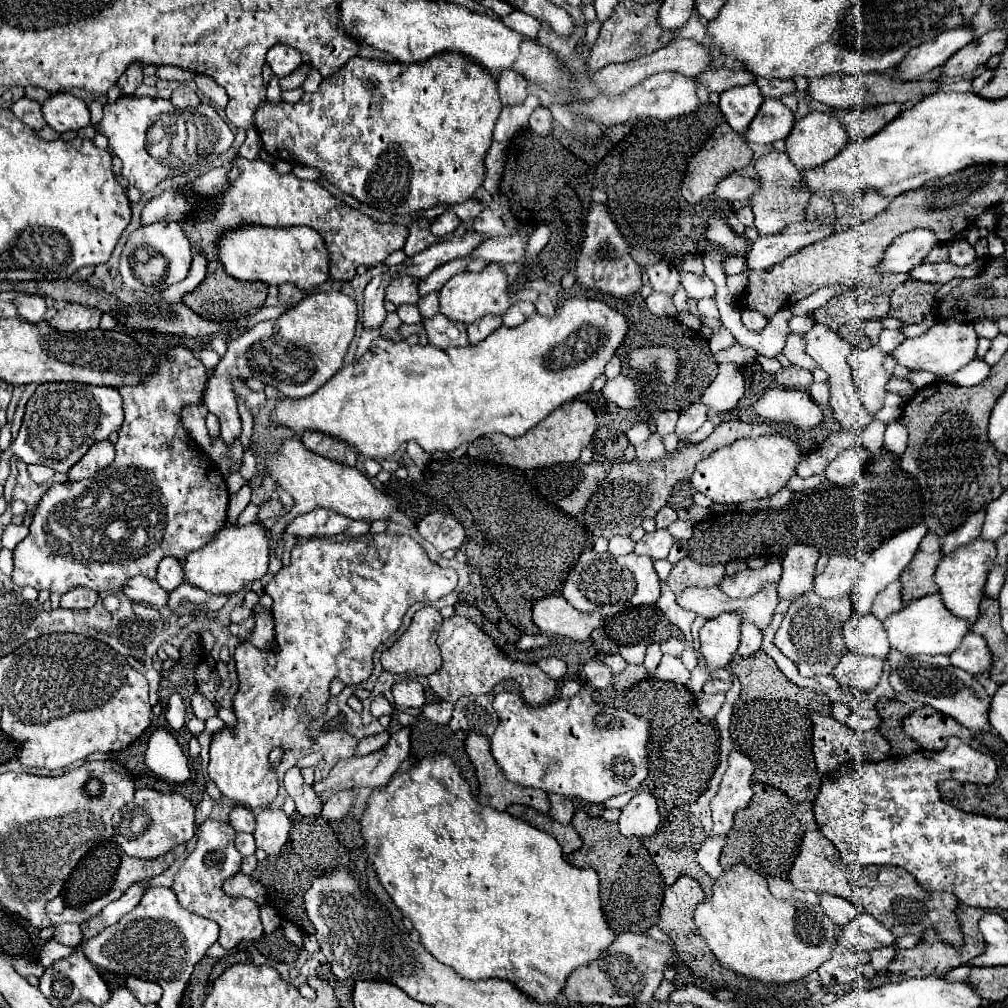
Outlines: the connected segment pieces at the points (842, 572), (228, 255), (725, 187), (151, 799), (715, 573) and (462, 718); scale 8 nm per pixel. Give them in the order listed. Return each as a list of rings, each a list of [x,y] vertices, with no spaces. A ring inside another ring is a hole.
[[[831,555],[824,572],[814,578],[814,592],[822,598],[838,598],[854,590],[860,562],[852,556]]]
[[[246,226],[246,230],[234,230],[234,234],[226,234],[222,238],[222,246],[218,246],[218,258],[222,260],[226,272],[236,280],[246,282],[264,282],[268,286],[282,286],[282,284],[294,284],[302,292],[310,294],[318,286],[330,280],[328,272],[328,250],[322,242],[320,234],[312,228],[304,226],[292,226],[292,228],[260,228],[260,226]]]
[[[730,174],[716,186],[716,194],[724,200],[750,200],[760,190],[760,180],[756,178],[744,178],[738,174]]]
[[[136,790],[134,800],[114,814],[114,836],[118,846],[134,858],[152,860],[178,844],[186,844],[196,834],[194,806],[180,794],[162,794],[156,790]]]
[[[682,558],[672,566],[670,578],[666,580],[672,592],[680,592],[688,586],[716,586],[724,576],[724,566],[702,566],[690,558]]]
[[[464,696],[454,704],[454,716],[448,726],[452,730],[476,732],[490,738],[498,722],[500,720],[492,708],[490,696]]]

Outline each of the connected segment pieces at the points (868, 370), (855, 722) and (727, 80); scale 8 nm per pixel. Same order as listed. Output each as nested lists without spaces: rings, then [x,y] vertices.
[[[870,346],[864,350],[854,350],[848,360],[854,376],[854,384],[860,392],[860,400],[870,414],[882,408],[886,396],[888,376],[882,366],[884,356],[886,354],[878,346]]]
[[[856,710],[848,718],[848,726],[856,732],[876,730],[880,726],[880,716],[876,710]]]
[[[710,70],[710,72],[702,72],[698,78],[698,82],[704,82],[706,88],[710,92],[726,92],[734,86],[748,86],[748,84],[756,84],[756,76],[746,72],[746,70]]]

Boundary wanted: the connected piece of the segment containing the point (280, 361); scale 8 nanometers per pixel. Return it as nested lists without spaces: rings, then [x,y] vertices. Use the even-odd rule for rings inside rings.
[[[336,290],[316,292],[304,296],[298,306],[286,310],[280,318],[258,322],[252,330],[232,340],[228,344],[228,352],[222,356],[222,360],[210,374],[202,398],[208,412],[216,414],[220,420],[222,442],[234,444],[242,428],[232,392],[234,378],[258,378],[260,382],[268,382],[284,396],[292,398],[310,396],[342,368],[344,356],[356,332],[356,320],[358,306],[350,296]]]

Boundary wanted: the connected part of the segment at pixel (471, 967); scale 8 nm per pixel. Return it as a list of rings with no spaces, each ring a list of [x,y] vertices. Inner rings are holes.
[[[442,754],[426,756],[408,772],[394,774],[392,780],[384,788],[376,790],[370,796],[368,808],[366,808],[364,816],[360,818],[360,826],[362,826],[362,836],[366,838],[366,844],[370,848],[368,858],[374,862],[378,880],[382,882],[382,886],[386,888],[386,892],[390,894],[394,904],[404,912],[404,916],[408,916],[412,920],[414,928],[420,932],[420,942],[424,944],[424,948],[436,960],[444,962],[454,972],[458,972],[462,978],[468,978],[468,980],[484,980],[484,978],[508,980],[518,990],[522,990],[528,998],[532,998],[536,1002],[560,1004],[560,998],[564,998],[564,988],[566,988],[568,976],[576,968],[598,960],[600,954],[608,950],[610,942],[616,940],[616,934],[608,926],[604,912],[602,912],[602,906],[600,906],[600,886],[598,886],[596,872],[592,868],[570,866],[562,858],[562,850],[560,850],[558,842],[550,834],[526,824],[524,820],[512,818],[506,812],[496,812],[494,808],[480,806],[476,800],[472,800],[470,786],[460,776],[460,770],[452,764],[452,760],[448,756],[442,756]]]

